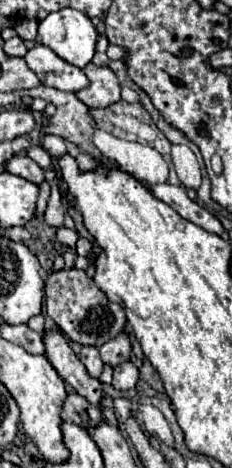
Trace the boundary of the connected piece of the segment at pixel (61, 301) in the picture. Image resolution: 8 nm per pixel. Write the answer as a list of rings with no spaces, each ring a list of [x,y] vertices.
[[[61,270],[53,272],[45,280],[45,306],[47,314],[59,326],[59,330],[75,344],[101,346],[127,326],[125,310],[119,304],[107,300],[107,296],[87,278],[85,270]]]

